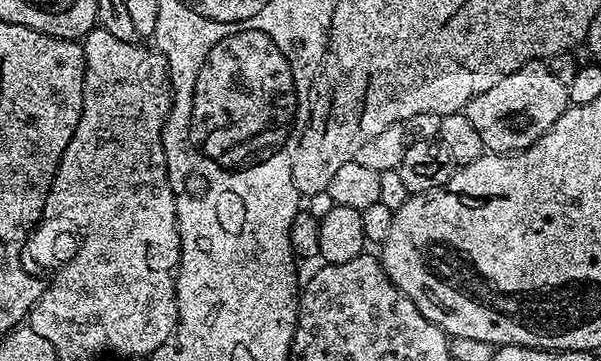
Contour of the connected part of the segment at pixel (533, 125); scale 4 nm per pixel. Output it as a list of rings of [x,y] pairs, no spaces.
[[[531,61],[514,71],[514,75],[506,75],[506,79],[494,83],[490,91],[474,95],[462,112],[474,123],[478,135],[482,135],[487,152],[519,153],[546,135],[569,107],[568,86],[556,78],[544,61]]]

